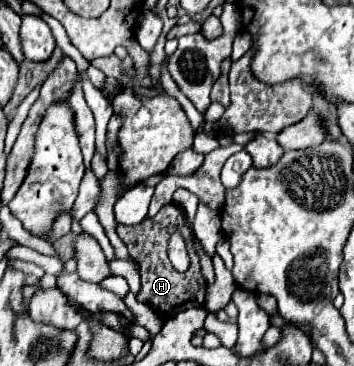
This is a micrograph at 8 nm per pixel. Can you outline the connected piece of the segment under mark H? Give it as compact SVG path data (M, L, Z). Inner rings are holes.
M165 204L153 218L145 218L141 224L135 224L135 226L119 224L117 226L119 238L125 242L125 246L131 252L131 258L139 264L139 270L141 270L141 290L137 294L137 300L143 304L149 304L163 318L171 316L171 308L175 314L183 308L193 308L193 306L205 304L207 282L201 274L201 266L199 266L199 258L197 258L195 250L189 252L191 266L187 272L177 272L167 256L169 238L177 228L181 228L181 224L185 222L183 218L185 216L183 216L181 208L177 208L175 204Z

